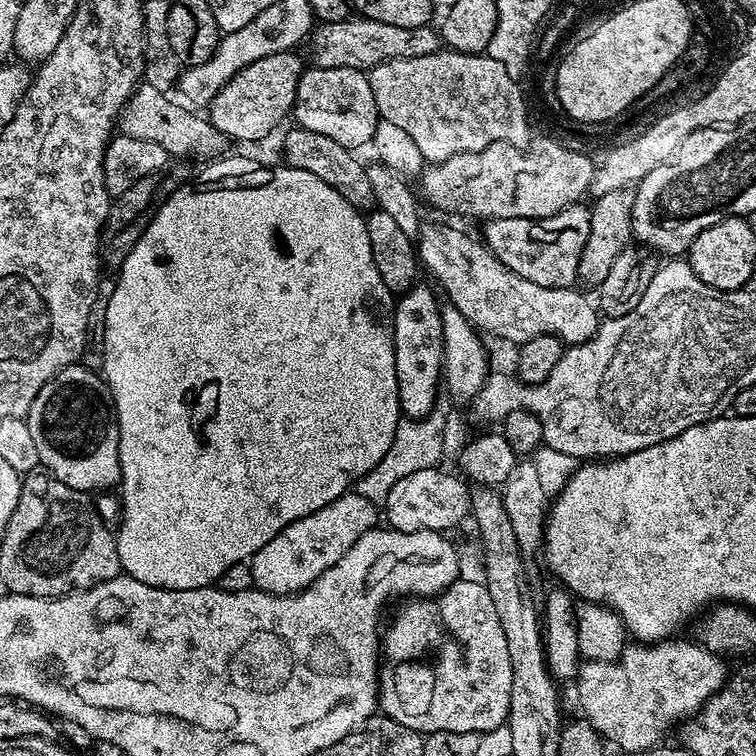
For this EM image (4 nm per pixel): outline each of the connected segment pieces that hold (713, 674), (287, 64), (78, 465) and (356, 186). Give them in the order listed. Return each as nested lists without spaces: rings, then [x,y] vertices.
[[[669,638],[640,646],[640,656],[636,656],[636,646],[629,647],[618,662],[590,660],[579,665],[580,708],[585,712],[583,715],[587,723],[591,724],[609,745],[617,744],[632,754],[657,747],[663,741],[660,739],[672,727],[675,729],[681,722],[699,712],[703,704],[723,688],[726,679],[725,661],[706,650],[699,642],[680,639]]]
[[[289,50],[250,62],[250,66],[234,74],[234,78],[218,90],[212,103],[207,105],[207,119],[229,141],[266,139],[283,122],[284,115],[295,109],[298,82],[306,67],[305,61],[300,61],[296,54]]]
[[[79,362],[71,364],[53,380],[46,382],[42,390],[38,390],[26,419],[43,471],[55,480],[85,494],[100,494],[119,485],[120,431],[116,425],[112,393],[108,391],[105,377],[100,372],[92,372]]]
[[[299,126],[293,127],[284,138],[284,158],[289,167],[301,169],[304,172],[317,175],[328,186],[334,187],[348,204],[358,209],[362,214],[373,211],[376,205],[373,186],[368,176],[367,165],[360,162],[351,149],[340,146],[334,138],[317,134]]]

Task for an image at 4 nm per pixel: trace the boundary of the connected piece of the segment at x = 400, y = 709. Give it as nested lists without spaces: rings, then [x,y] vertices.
[[[457,578],[437,596],[412,598],[400,608],[382,636],[382,663],[378,668],[378,708],[394,722],[421,734],[476,732],[483,734],[507,725],[512,671],[506,634],[494,614],[487,583]]]

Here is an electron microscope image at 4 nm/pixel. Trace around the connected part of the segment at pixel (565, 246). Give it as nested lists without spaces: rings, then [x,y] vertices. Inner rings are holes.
[[[577,202],[542,219],[490,220],[483,225],[482,240],[497,260],[518,276],[544,287],[568,288],[578,278],[580,258],[576,256],[576,244],[580,244],[580,220],[589,213],[585,203]],[[568,224],[576,224],[576,228],[568,228]],[[572,232],[576,232],[576,236],[572,236]]]

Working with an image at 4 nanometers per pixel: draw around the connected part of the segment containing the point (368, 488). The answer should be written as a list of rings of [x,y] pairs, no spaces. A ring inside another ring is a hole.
[[[437,402],[428,416],[420,420],[401,419],[396,425],[396,433],[392,439],[390,450],[378,462],[374,470],[370,470],[361,480],[357,480],[354,488],[362,498],[374,502],[377,506],[383,505],[384,500],[394,490],[394,485],[410,474],[418,474],[418,470],[435,468],[441,462],[440,455],[444,452],[444,427],[448,424],[448,408],[444,402]]]

